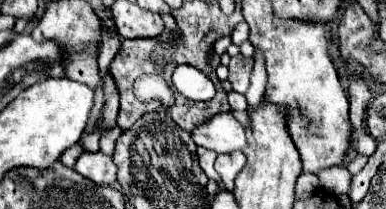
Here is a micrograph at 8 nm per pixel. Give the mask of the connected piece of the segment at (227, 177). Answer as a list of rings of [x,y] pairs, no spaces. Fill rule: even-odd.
[[[240,151],[230,153],[230,155],[218,155],[218,159],[216,159],[216,171],[220,173],[222,183],[224,183],[224,187],[228,191],[234,189],[234,179],[244,169],[244,165],[246,165],[246,157]]]

